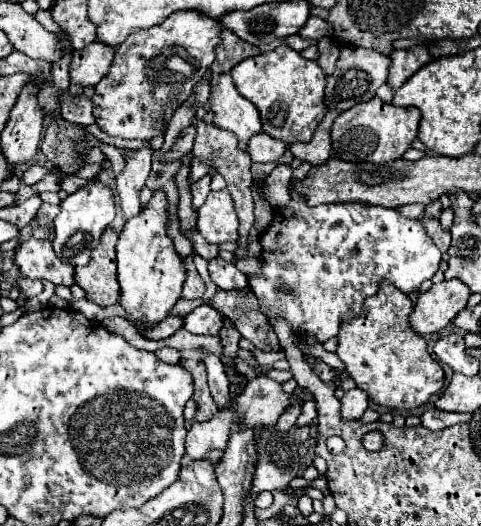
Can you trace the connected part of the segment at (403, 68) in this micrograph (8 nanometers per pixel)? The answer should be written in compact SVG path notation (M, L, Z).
M411 46L409 50L393 50L391 52L391 74L389 74L389 86L397 90L403 86L405 80L409 80L421 66L431 62L433 56L423 46Z

